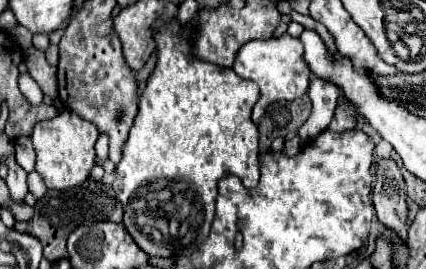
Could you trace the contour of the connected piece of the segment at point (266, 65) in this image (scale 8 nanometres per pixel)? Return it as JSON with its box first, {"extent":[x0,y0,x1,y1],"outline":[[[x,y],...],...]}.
{"extent":[234,33,310,123],"outline":[[[284,33],[282,37],[272,37],[266,41],[250,41],[246,43],[234,61],[234,73],[242,79],[250,79],[258,85],[260,89],[260,97],[258,103],[252,109],[252,121],[258,123],[264,115],[264,109],[274,103],[274,101],[288,101],[288,99],[298,99],[308,91],[310,85],[310,69],[306,65],[306,61],[302,59],[304,53],[304,45],[300,43],[300,39],[290,37],[288,33]]]}

